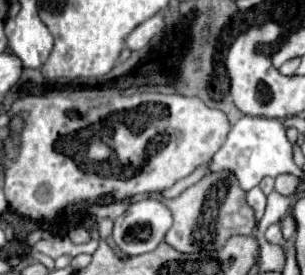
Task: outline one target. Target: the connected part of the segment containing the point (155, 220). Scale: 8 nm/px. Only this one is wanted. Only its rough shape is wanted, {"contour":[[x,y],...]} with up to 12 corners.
{"contour":[[141,199],[115,219],[111,237],[125,255],[153,251],[169,209]]}

